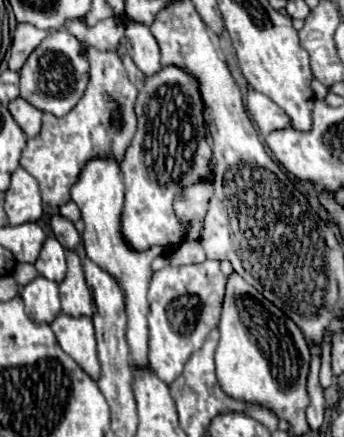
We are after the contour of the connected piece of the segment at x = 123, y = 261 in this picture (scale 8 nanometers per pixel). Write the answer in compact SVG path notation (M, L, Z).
M112 155L94 157L94 159L86 161L86 165L80 171L78 181L70 189L70 197L78 205L78 209L82 213L82 221L86 223L86 229L82 235L86 255L94 263L104 267L110 275L114 275L126 293L126 313L128 313L126 339L128 339L132 359L134 359L132 365L148 365L148 357L146 357L148 355L148 325L146 325L148 299L146 299L146 291L148 291L148 283L152 277L150 263L154 261L154 257L162 255L164 249L154 247L152 251L136 253L124 243L124 239L120 239L120 211L122 211L122 201L124 201L124 181L122 181L120 165Z

